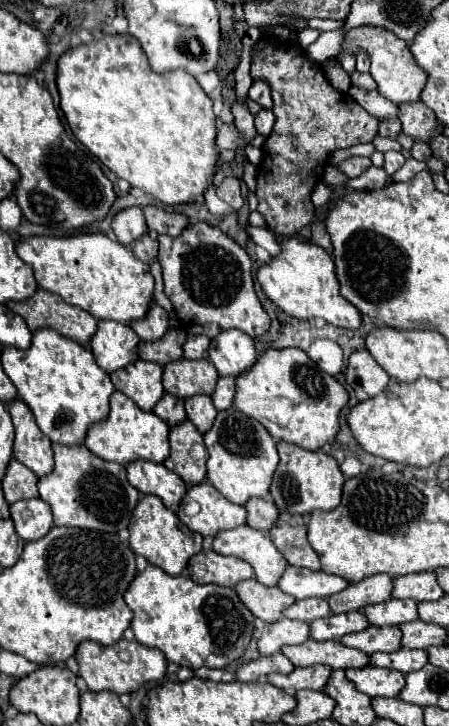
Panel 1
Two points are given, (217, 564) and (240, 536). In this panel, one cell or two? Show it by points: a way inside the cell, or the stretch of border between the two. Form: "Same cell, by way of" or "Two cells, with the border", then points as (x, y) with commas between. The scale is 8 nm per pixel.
Two cells, with the border (213, 550), (219, 553), (219, 555), (239, 557), (239, 559), (247, 561), (247, 563), (250, 563), (251, 567), (253, 567), (254, 569), (254, 576)

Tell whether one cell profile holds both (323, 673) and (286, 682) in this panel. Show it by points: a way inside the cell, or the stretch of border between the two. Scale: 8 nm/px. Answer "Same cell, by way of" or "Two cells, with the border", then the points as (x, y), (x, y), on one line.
Same cell, by way of (310, 681)

